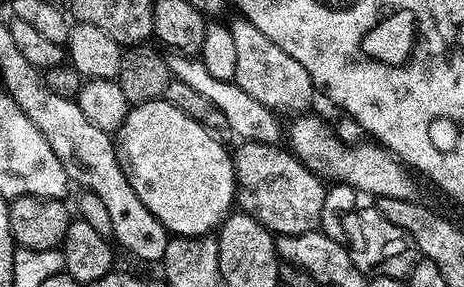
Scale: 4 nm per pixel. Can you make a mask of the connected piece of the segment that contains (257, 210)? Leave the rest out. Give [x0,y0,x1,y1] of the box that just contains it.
[232,142,326,235]

